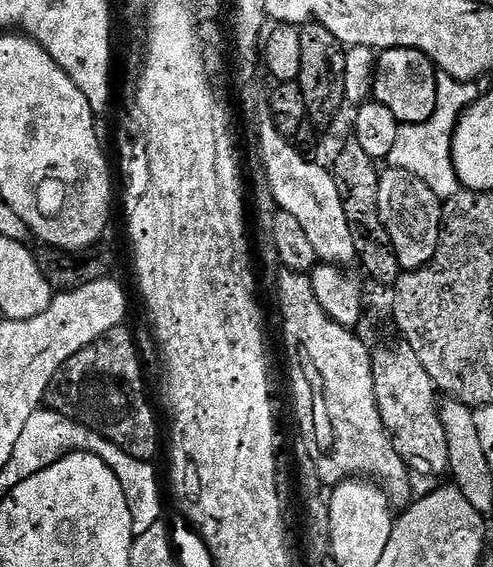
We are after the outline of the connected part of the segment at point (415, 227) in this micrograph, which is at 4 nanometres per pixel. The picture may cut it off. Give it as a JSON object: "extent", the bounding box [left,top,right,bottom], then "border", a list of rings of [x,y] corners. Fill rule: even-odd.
{"extent":[379,167,443,272],"border":[[[391,167],[379,176],[379,216],[391,238],[400,268],[404,272],[418,271],[434,257],[439,248],[439,233],[443,229],[443,203],[433,189],[413,173]]]}

